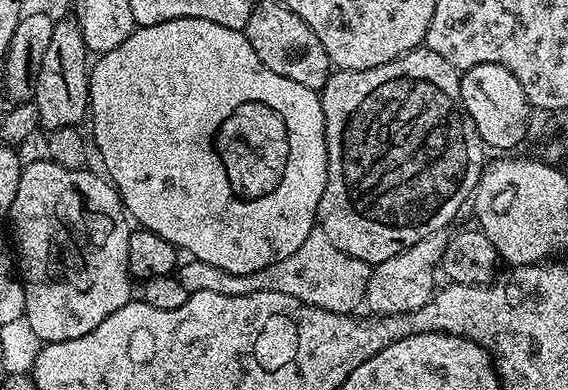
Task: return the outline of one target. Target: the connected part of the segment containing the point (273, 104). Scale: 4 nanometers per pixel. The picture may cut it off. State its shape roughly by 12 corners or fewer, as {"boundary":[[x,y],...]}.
{"boundary":[[135,28],[93,168],[23,165],[42,343],[131,301],[122,201],[252,275],[316,227],[322,98],[243,30]]}

